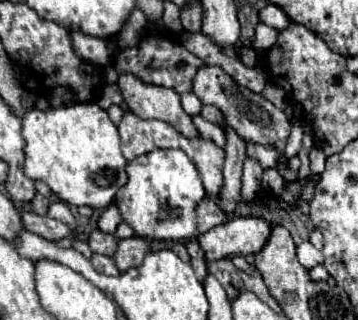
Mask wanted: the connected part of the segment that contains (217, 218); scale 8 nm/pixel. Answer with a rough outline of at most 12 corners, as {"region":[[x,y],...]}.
{"region":[[211,197],[197,203],[197,229],[207,233],[227,221]]}

